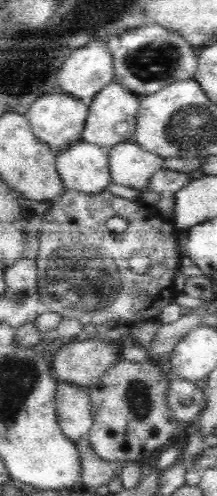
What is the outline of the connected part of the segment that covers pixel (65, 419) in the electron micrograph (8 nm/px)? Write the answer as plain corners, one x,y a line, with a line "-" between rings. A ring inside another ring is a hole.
58,380
56,407
58,425
68,439
77,442
88,436
93,415
86,387

